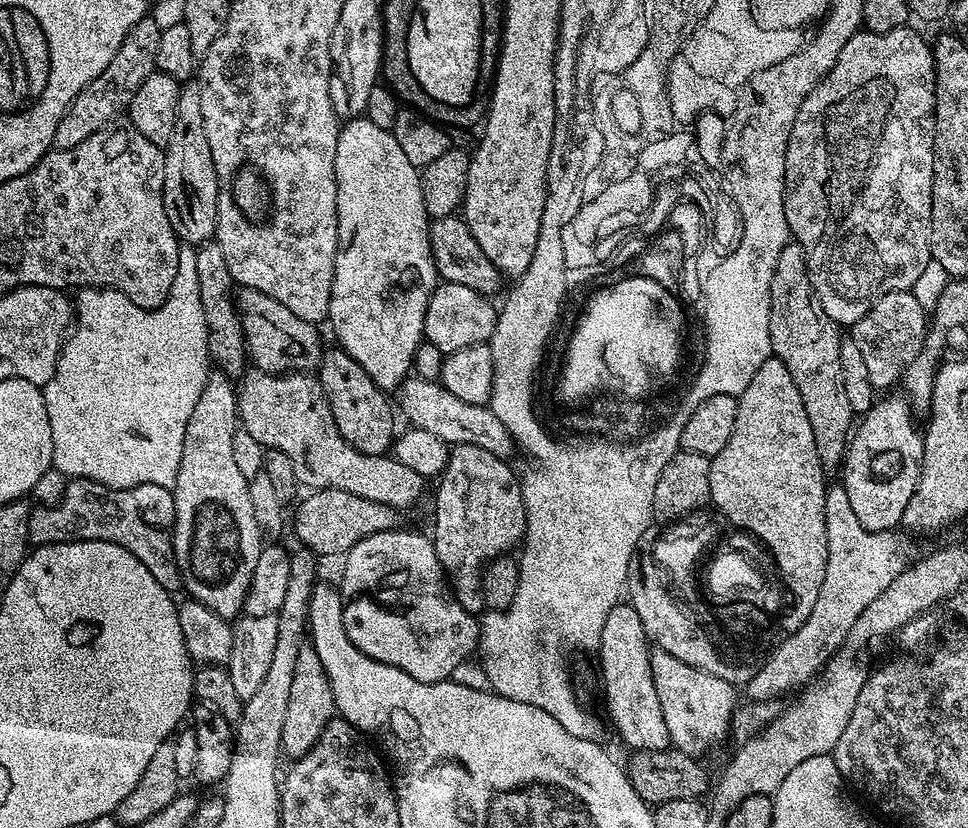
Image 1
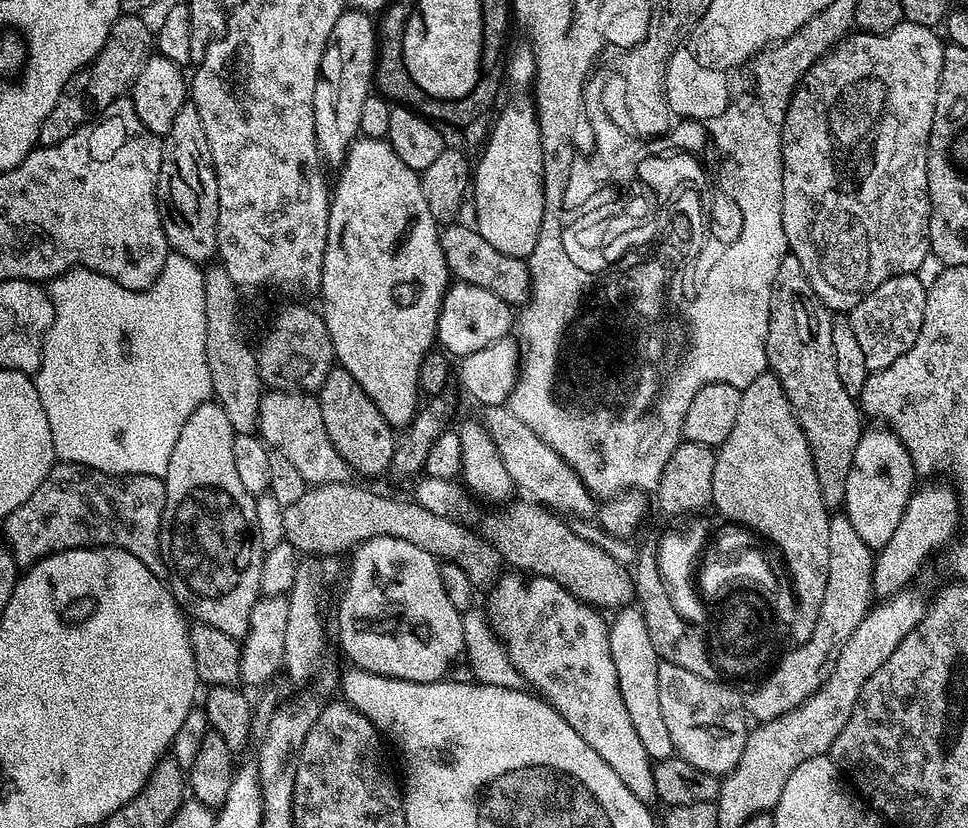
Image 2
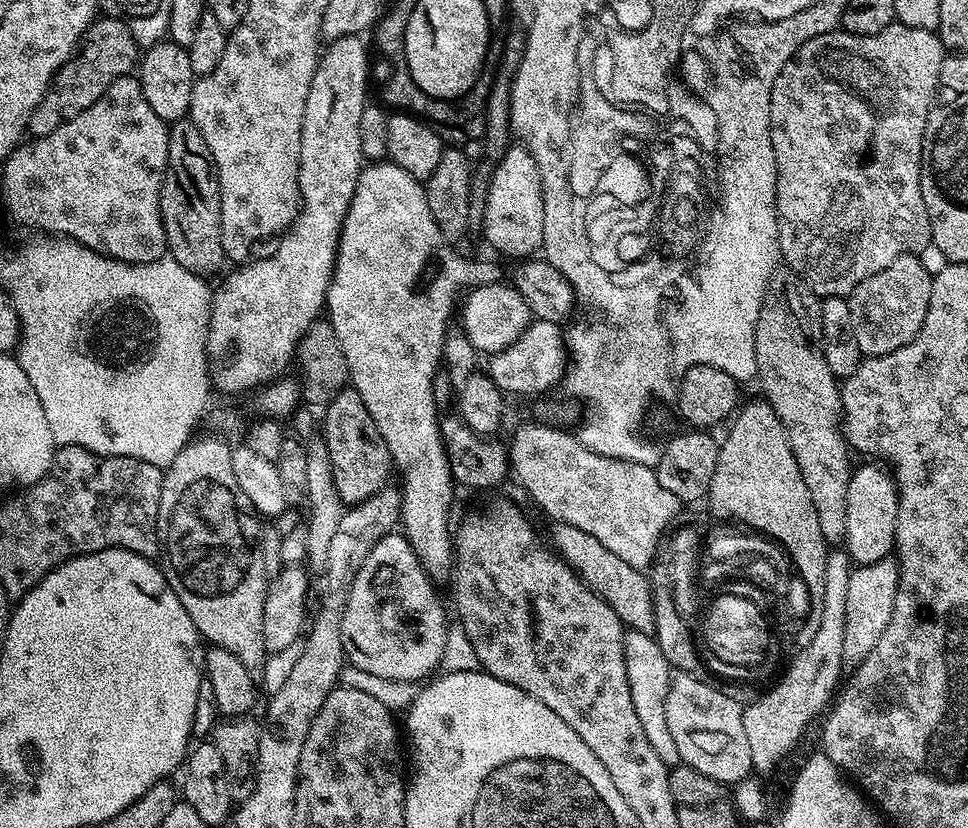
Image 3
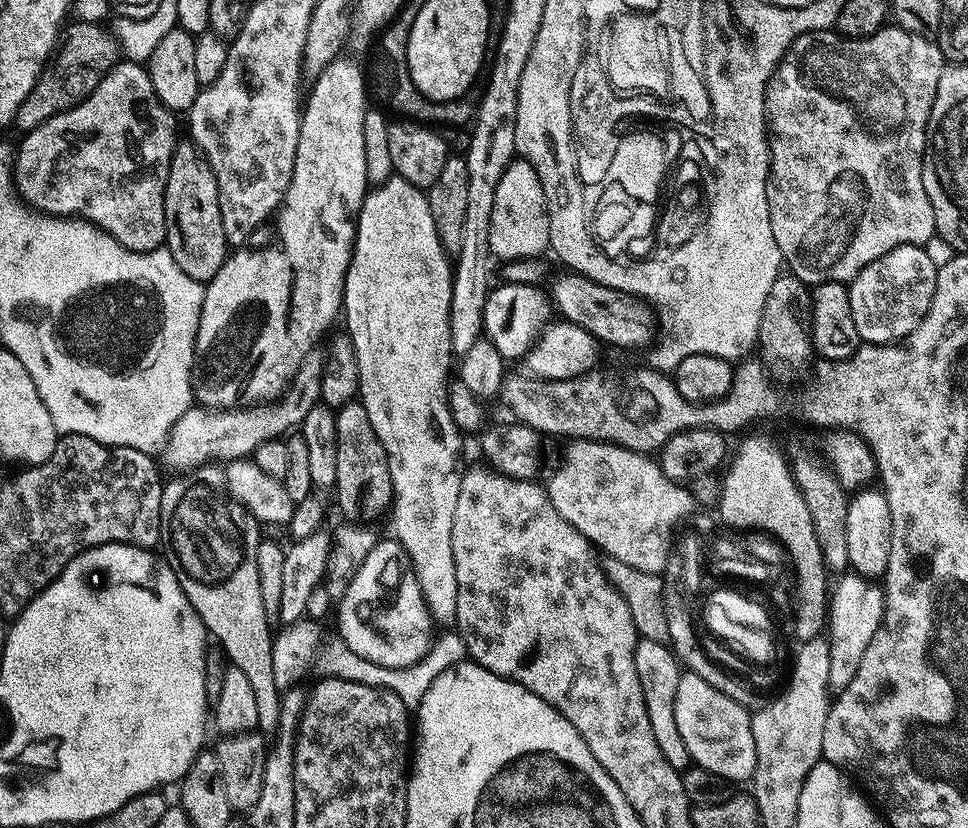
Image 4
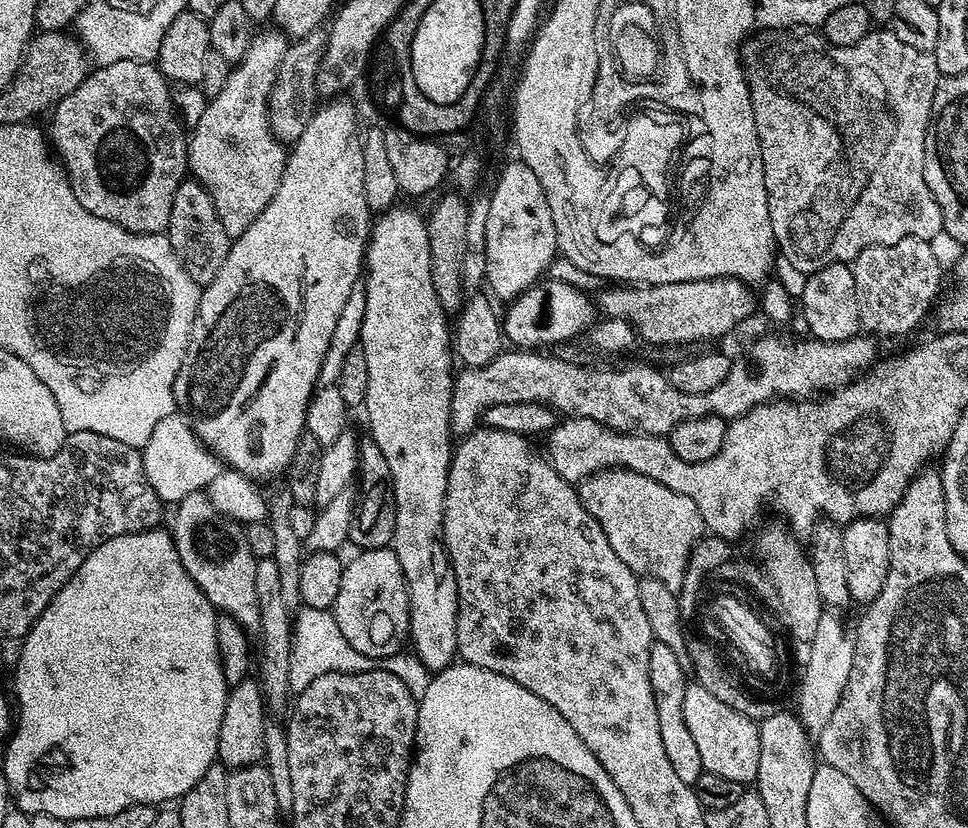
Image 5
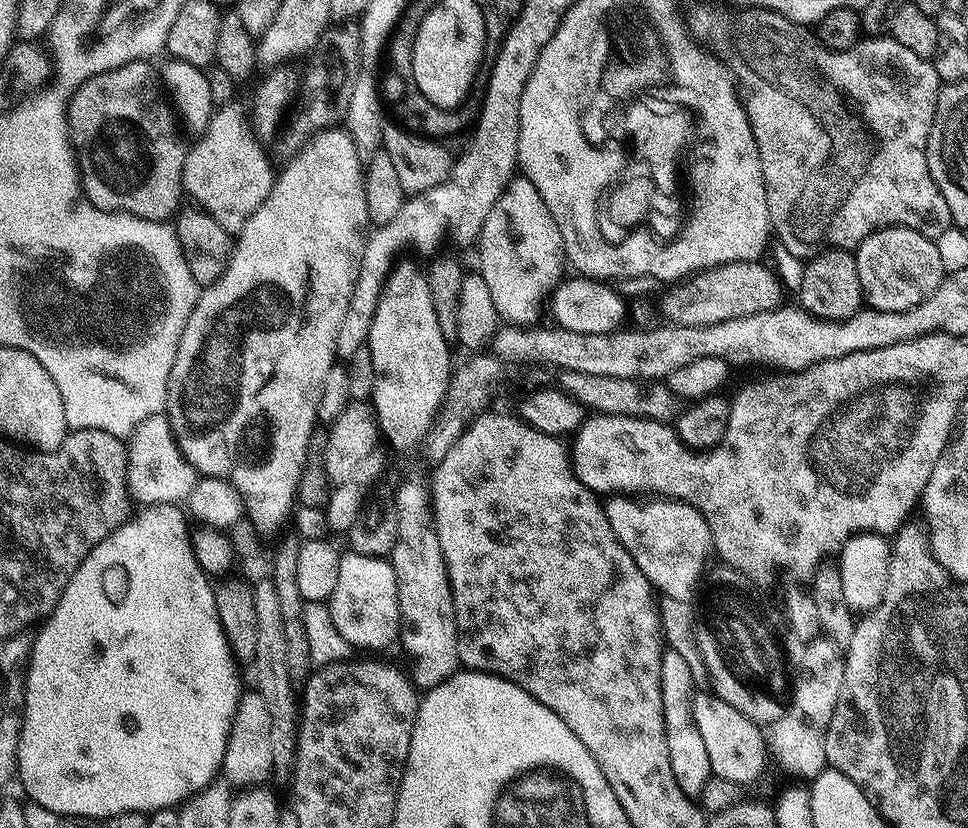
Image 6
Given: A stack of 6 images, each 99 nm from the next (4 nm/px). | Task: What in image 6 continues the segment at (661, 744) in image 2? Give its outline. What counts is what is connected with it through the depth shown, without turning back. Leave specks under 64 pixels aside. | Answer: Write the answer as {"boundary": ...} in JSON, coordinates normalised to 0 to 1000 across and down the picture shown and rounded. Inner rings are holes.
{"boundary":[[[690,783],[684,795],[684,862],[688,882],[688,906],[692,906],[692,930],[696,930],[696,944],[700,944],[710,961],[721,964],[725,959],[725,949],[729,949],[737,936],[725,886],[721,886],[721,877],[717,877],[716,839],[712,802],[700,791],[700,785]]]}

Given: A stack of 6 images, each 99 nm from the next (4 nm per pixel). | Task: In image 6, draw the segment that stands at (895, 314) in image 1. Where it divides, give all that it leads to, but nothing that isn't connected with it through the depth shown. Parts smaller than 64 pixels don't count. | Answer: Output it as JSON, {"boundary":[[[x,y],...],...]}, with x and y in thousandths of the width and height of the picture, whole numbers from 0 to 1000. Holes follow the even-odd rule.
{"boundary":[[[926,272],[900,280],[882,302],[894,368],[917,378],[942,373],[956,364],[976,336],[966,289]]]}

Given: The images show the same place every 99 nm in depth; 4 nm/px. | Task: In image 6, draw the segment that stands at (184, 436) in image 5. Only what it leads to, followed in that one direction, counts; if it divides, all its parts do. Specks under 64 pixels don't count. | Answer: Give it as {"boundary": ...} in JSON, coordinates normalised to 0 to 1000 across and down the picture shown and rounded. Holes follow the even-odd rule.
{"boundary":[[[173,501],[156,502],[136,521],[132,543],[132,598],[142,610],[181,609],[193,605],[205,579],[202,565],[182,536]]]}

